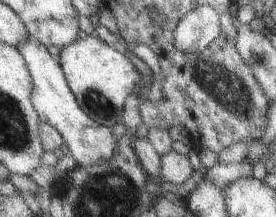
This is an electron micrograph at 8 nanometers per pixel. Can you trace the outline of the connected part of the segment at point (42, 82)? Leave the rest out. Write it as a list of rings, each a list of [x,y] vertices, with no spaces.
[[[27,37],[20,44],[16,44],[16,50],[22,56],[30,78],[30,104],[32,104],[38,120],[47,123],[57,131],[66,144],[69,155],[74,159],[75,165],[88,166],[88,164],[94,164],[100,160],[108,160],[116,150],[118,138],[106,126],[96,124],[92,118],[80,111],[72,92],[68,89],[58,62],[50,56],[46,46],[36,44],[34,40]]]

